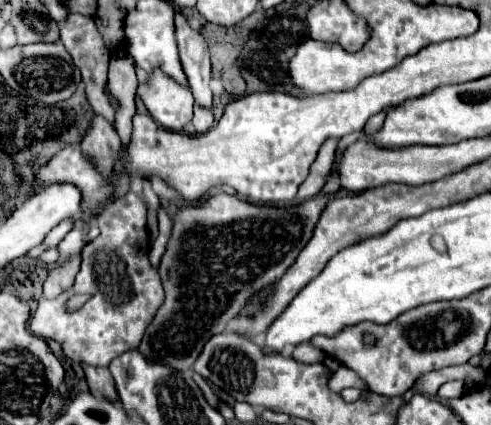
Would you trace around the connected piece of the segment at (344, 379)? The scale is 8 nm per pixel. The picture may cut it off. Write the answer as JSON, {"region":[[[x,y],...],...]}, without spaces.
{"region":[[[341,365],[335,373],[333,373],[333,377],[329,379],[329,387],[331,387],[331,391],[335,391],[335,393],[339,393],[341,389],[345,389],[345,387],[357,387],[357,389],[365,389],[365,383],[349,369],[349,367],[345,367],[345,365]]]}

